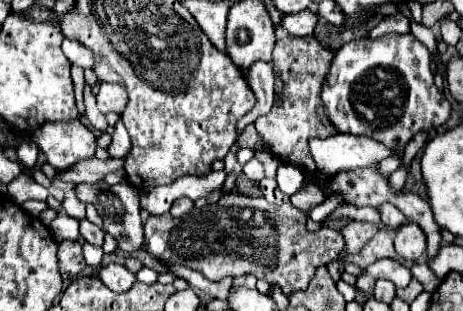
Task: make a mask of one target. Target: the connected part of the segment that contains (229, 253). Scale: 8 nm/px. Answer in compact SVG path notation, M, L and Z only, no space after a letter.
M238 191L228 193L216 203L204 205L202 209L194 207L188 215L174 219L170 213L150 215L144 225L144 249L164 265L184 265L188 269L200 271L210 281L220 281L222 277L238 277L244 273L252 273L258 279L266 279L270 283L278 283L286 295L296 289L306 289L310 277L316 267L336 261L340 251L344 249L344 239L338 231L322 227L316 233L306 231L306 215L294 205L270 205L264 197L252 199Z

